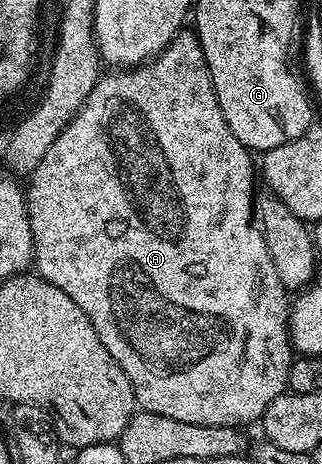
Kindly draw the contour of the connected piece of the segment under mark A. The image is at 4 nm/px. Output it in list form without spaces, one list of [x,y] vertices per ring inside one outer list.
[[[181,30],[178,32],[169,42],[169,46],[165,46],[165,50],[160,52],[154,60],[148,60],[146,64],[140,64],[126,70],[115,70],[110,74],[112,76],[107,76],[107,74],[100,75],[87,101],[84,102],[75,117],[64,126],[59,137],[49,146],[49,150],[46,150],[45,156],[41,158],[41,162],[37,163],[36,168],[30,172],[29,179],[26,181],[27,213],[29,214],[29,226],[31,227],[33,250],[35,251],[33,257],[34,271],[42,276],[43,279],[48,280],[53,286],[65,290],[65,294],[69,294],[69,298],[73,298],[73,302],[77,302],[77,306],[81,306],[81,310],[85,310],[85,314],[89,318],[89,322],[93,322],[93,330],[97,330],[105,350],[109,350],[109,354],[113,354],[117,366],[121,366],[121,370],[125,370],[125,374],[135,391],[136,405],[142,411],[152,412],[153,414],[165,414],[165,418],[177,418],[177,422],[193,422],[197,426],[229,426],[230,428],[239,428],[244,426],[243,424],[253,423],[254,420],[256,423],[262,417],[263,411],[269,406],[269,402],[273,402],[273,398],[282,396],[284,392],[288,391],[287,379],[291,369],[293,349],[291,346],[291,333],[289,331],[289,290],[283,285],[281,278],[277,278],[277,266],[273,266],[273,258],[269,258],[269,250],[265,246],[265,238],[256,217],[253,215],[253,205],[257,199],[257,191],[255,192],[257,168],[256,165],[255,168],[251,165],[252,153],[244,144],[237,142],[237,138],[233,138],[233,130],[229,130],[229,122],[225,122],[225,114],[221,114],[221,106],[217,102],[217,94],[213,90],[213,78],[207,69],[203,47],[194,31]]]

